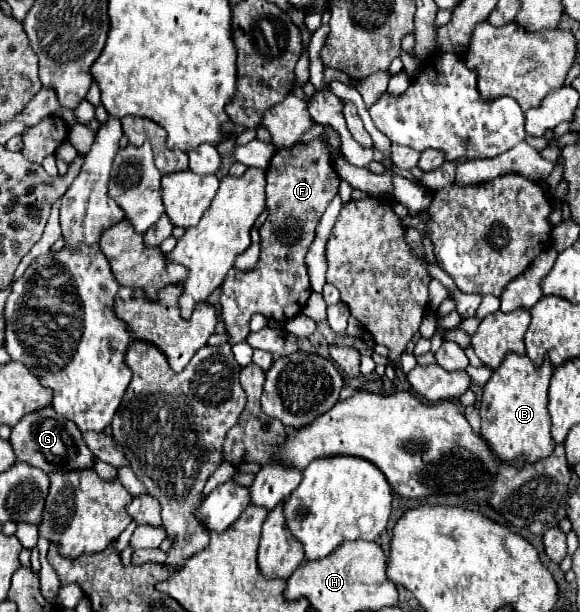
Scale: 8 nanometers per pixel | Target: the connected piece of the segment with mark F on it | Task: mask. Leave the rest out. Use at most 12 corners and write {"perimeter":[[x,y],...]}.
{"perimeter":[[323,136],[275,152],[261,258],[221,286],[229,344],[289,320],[341,178]]}

